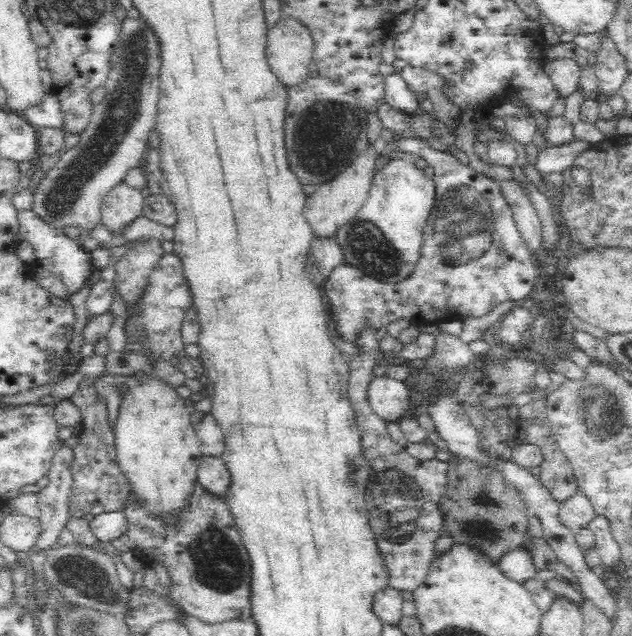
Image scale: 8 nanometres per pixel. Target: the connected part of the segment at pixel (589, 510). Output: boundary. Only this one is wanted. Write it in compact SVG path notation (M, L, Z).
M579 490L576 496L572 496L559 506L558 519L569 531L574 533L586 528L596 516L592 504Z

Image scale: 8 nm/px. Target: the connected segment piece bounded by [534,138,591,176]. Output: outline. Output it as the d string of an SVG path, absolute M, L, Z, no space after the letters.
M574 139L572 143L564 146L552 147L538 151L536 164L539 174L548 176L552 173L561 173L566 168L571 168L579 154L586 151L591 144L582 139Z

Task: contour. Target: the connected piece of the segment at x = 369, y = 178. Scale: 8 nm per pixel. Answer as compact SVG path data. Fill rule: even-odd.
M372 143L356 156L355 160L332 180L317 185L315 191L307 196L303 216L312 227L315 236L335 236L336 230L354 218L362 205L366 202L376 169L379 167L380 154L376 152Z

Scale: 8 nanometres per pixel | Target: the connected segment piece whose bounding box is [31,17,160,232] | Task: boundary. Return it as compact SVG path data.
M126 17L122 21L122 30L117 47L110 55L110 72L104 80L106 96L102 102L93 108L91 119L86 130L80 135L76 145L62 151L58 163L46 171L46 176L40 181L33 195L33 212L50 227L63 229L75 226L81 231L89 232L96 226L100 226L100 204L107 192L117 184L124 181L124 176L130 168L142 167L140 162L147 150L146 140L150 136L150 130L156 125L157 106L160 94L160 59L158 59L158 43L156 35L142 19L130 19Z

